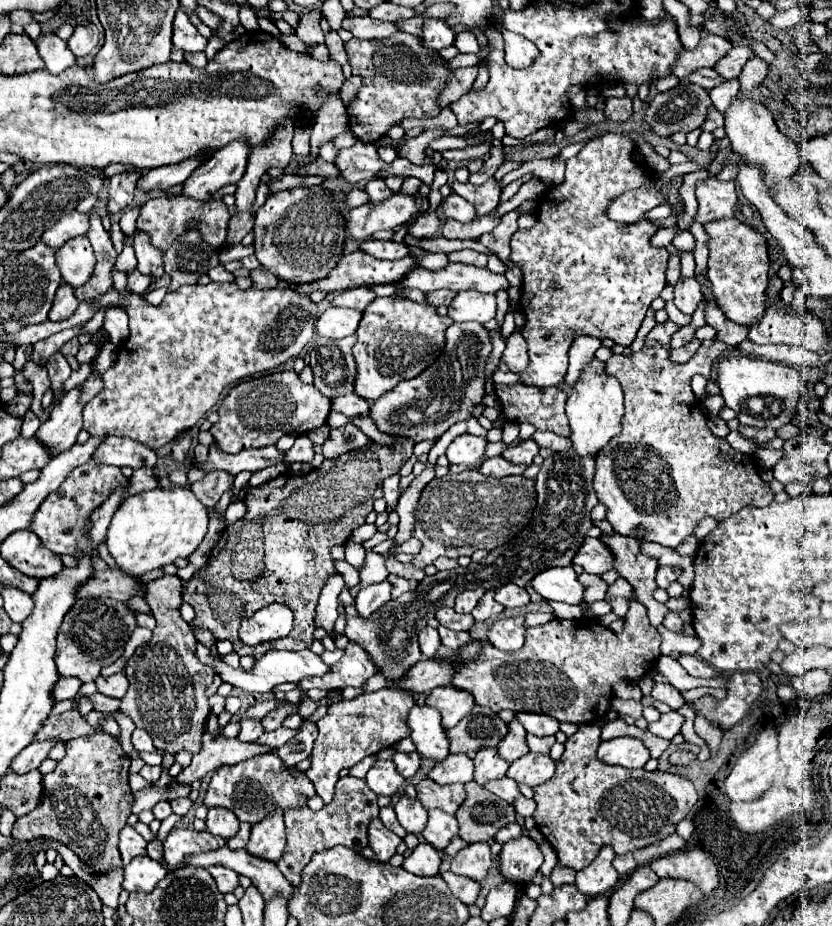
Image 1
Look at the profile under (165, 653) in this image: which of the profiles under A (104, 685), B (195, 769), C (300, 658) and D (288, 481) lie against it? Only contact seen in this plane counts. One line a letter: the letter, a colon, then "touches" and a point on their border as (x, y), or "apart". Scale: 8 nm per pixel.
A: touches (127, 683)
B: touches (201, 743)
C: touches (205, 664)
D: touches (181, 592)

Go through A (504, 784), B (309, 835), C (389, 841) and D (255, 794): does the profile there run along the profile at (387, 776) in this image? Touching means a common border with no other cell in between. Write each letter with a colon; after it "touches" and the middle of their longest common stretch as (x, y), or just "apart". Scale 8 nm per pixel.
A: apart
B: touches (370, 788)
C: apart
D: apart

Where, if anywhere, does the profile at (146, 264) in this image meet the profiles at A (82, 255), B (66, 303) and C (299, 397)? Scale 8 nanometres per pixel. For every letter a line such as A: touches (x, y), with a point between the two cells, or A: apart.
A: apart
B: apart
C: apart

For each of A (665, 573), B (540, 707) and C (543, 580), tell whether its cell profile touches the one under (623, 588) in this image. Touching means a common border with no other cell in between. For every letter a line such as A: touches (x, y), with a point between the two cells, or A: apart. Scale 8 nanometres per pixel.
A: apart
B: touches (628, 608)
C: apart

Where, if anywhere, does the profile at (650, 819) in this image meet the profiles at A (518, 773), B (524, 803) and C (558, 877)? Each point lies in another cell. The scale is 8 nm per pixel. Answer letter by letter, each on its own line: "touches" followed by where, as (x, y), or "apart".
A: touches (549, 779)
B: touches (535, 807)
C: touches (566, 867)

